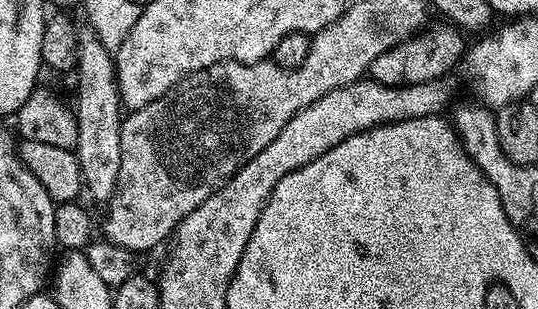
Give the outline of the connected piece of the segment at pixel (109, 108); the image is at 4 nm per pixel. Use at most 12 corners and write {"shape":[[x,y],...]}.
{"shape":[[77,32],[75,153],[95,201],[119,180],[123,107],[114,57]]}

